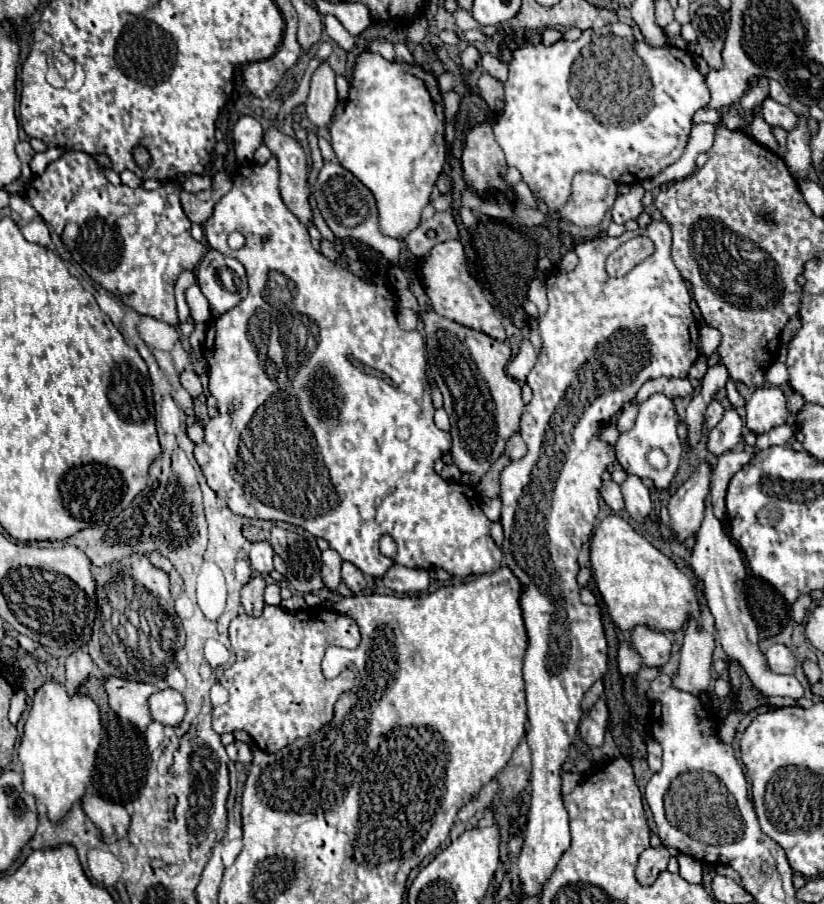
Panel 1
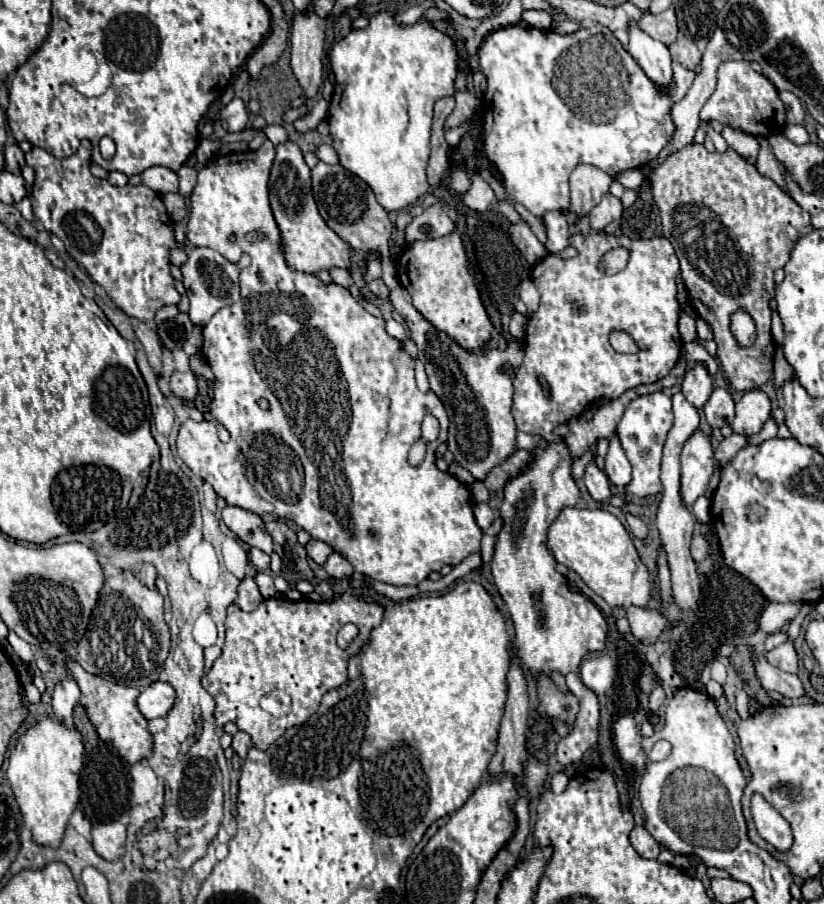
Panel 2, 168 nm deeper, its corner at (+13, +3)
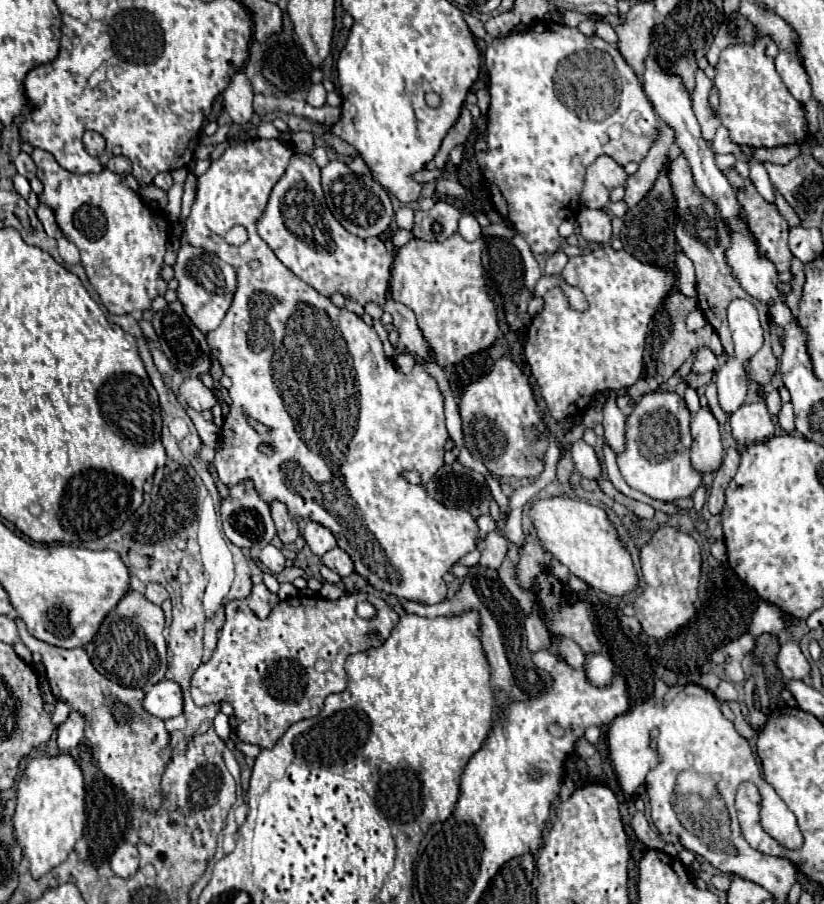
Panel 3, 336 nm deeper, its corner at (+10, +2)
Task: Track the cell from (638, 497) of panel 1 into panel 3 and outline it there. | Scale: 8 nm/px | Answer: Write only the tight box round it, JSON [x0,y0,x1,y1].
[603,398,625,454]

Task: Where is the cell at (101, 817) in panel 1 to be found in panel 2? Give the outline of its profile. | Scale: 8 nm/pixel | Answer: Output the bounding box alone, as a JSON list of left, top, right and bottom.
[92,821,126,861]

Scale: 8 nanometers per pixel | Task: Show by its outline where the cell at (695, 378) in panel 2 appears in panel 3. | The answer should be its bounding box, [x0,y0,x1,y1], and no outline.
[691,348,717,374]

